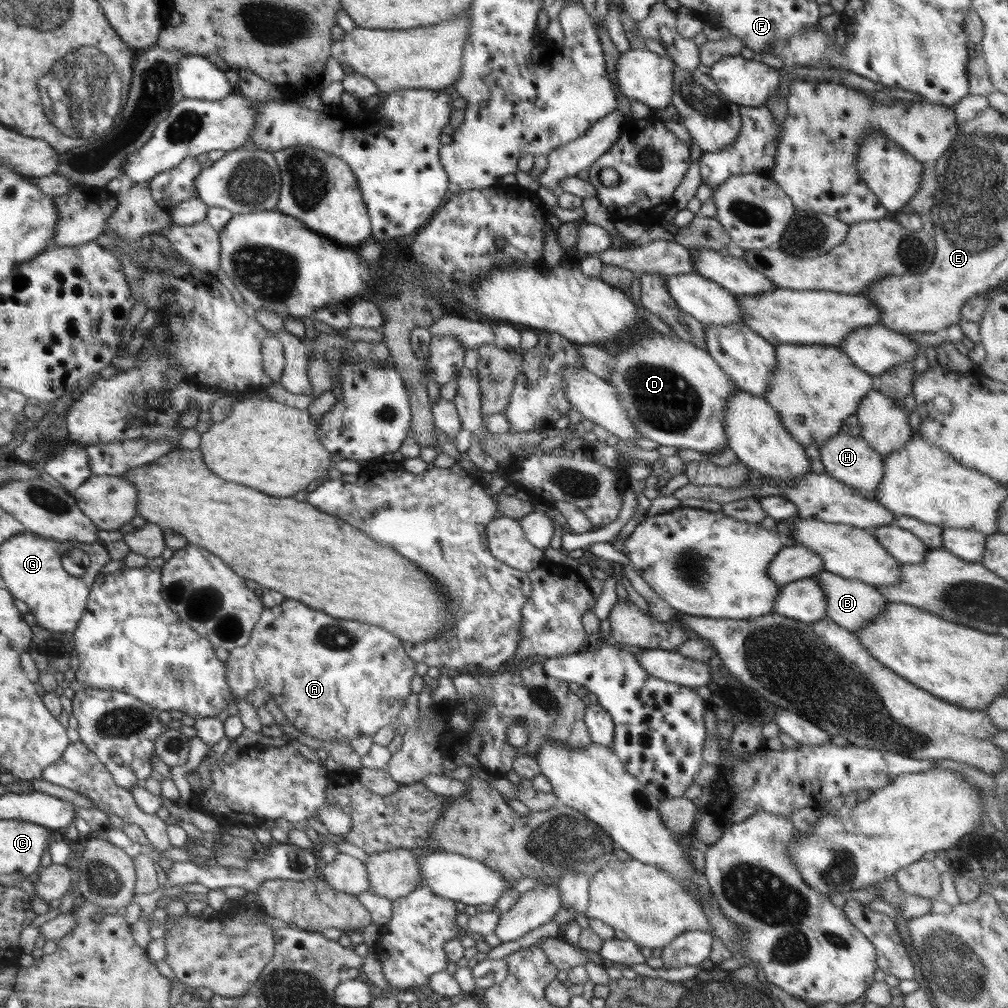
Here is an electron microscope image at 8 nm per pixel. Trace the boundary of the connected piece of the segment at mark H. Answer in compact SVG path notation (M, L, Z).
M838 432L819 446L820 462L832 478L850 485L858 494L875 500L875 490L883 477L883 456L862 437Z

